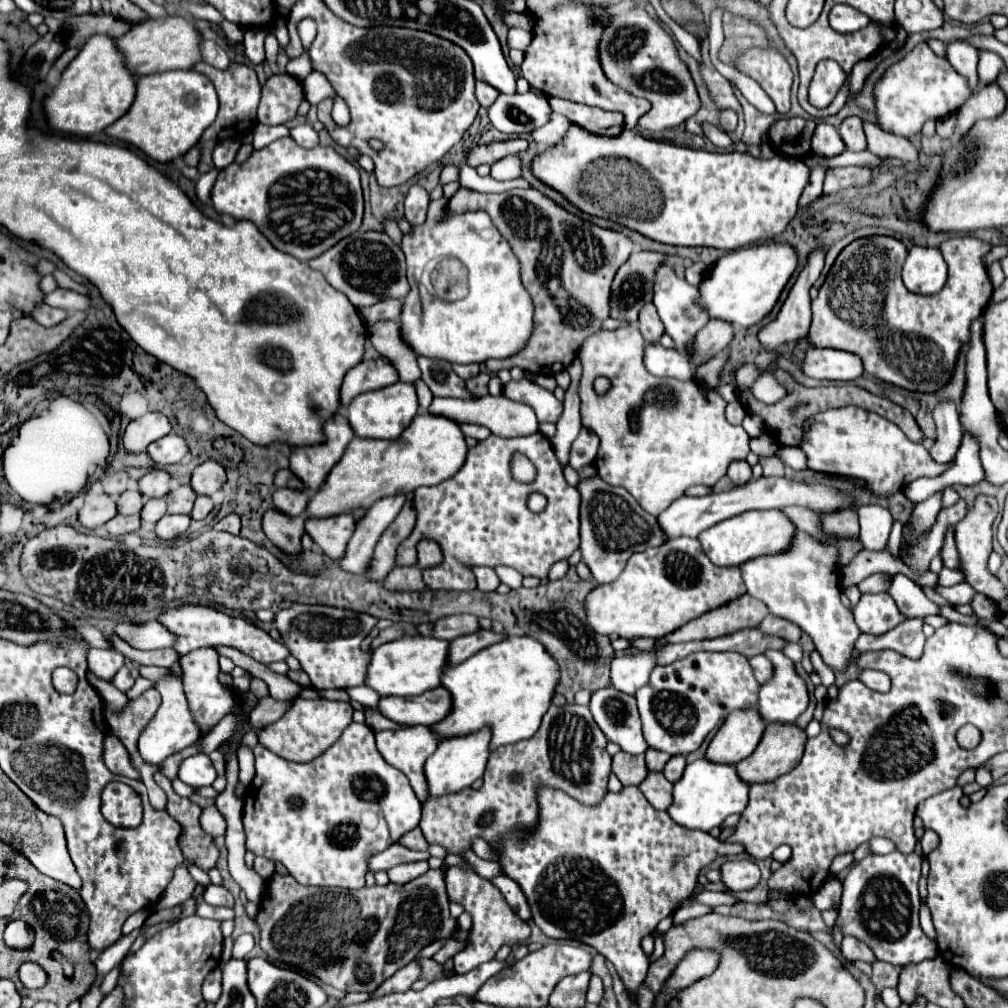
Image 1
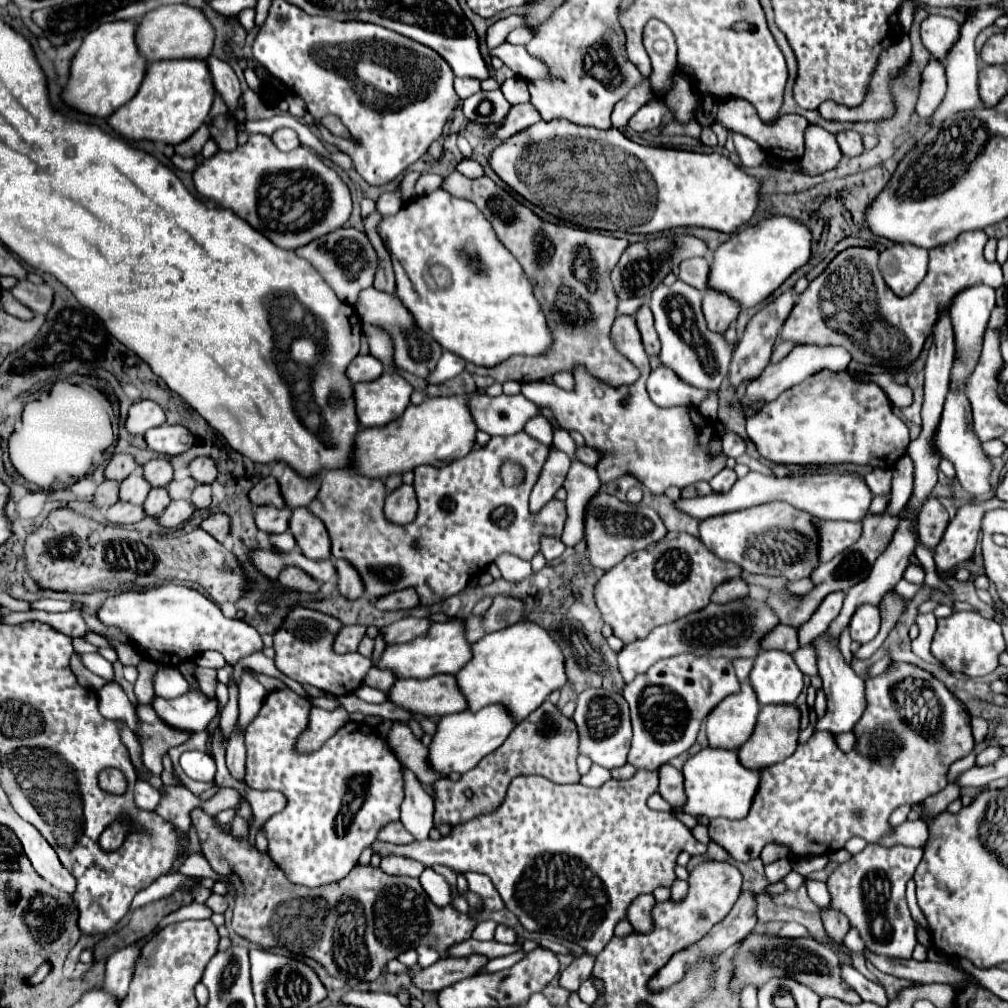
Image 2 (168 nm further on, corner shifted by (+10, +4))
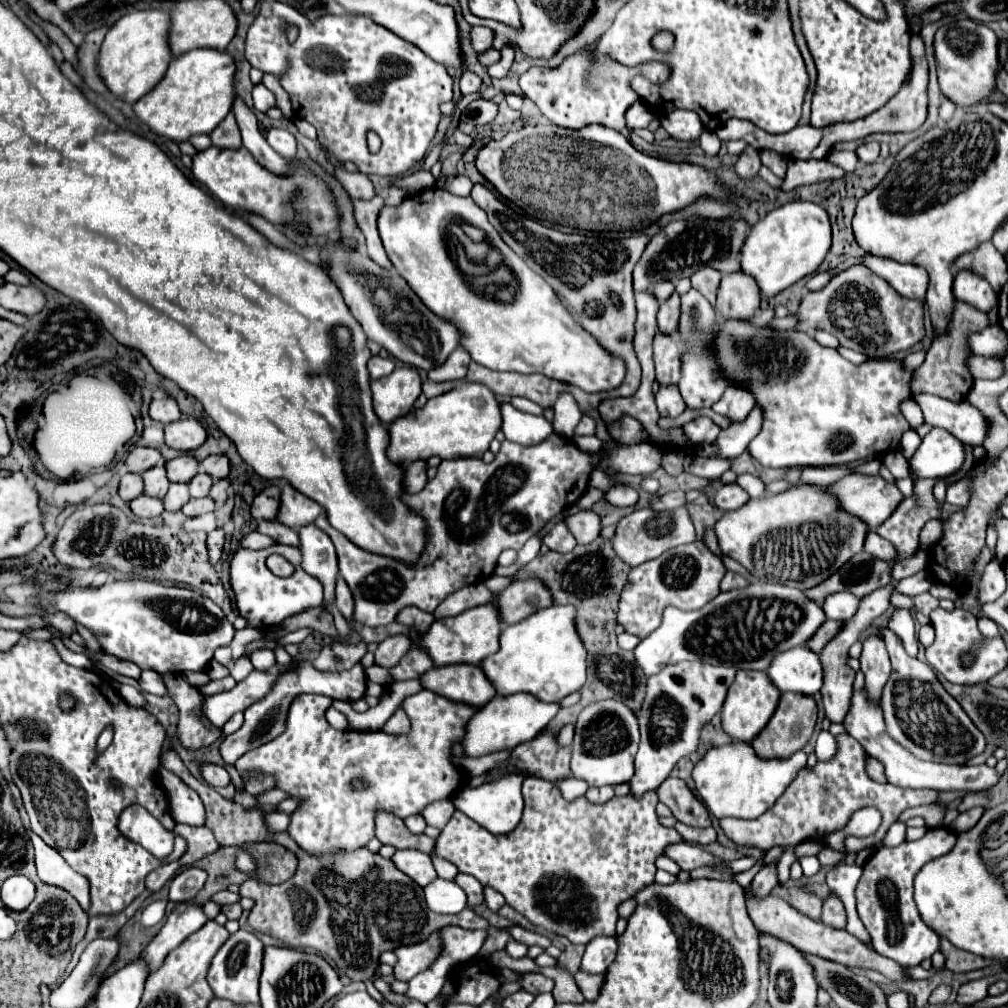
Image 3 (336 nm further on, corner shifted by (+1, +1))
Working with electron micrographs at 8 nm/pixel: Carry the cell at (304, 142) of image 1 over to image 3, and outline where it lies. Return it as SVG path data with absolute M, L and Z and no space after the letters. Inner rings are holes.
M270 127L270 129L266 131L266 141L268 141L268 145L270 145L276 153L280 153L280 155L286 157L286 159L292 159L292 157L296 155L296 139L294 139L294 135L290 135L290 133L284 131L284 129Z

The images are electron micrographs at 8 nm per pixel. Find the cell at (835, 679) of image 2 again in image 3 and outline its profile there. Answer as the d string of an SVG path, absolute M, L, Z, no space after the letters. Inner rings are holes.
M856 691L852 697L852 705L850 711L844 719L844 727L846 731L866 749L866 753L874 759L878 759L884 765L884 773L888 783L896 785L896 787L904 787L904 789L936 789L936 791L984 791L990 789L992 785L998 783L1000 779L999 773L995 768L988 767L986 764L976 765L976 767L968 767L968 765L954 765L944 763L926 763L916 759L908 749L904 749L900 743L896 743L888 733L886 733L886 725L884 725L884 717L882 717L882 709L878 709L876 705L868 703L868 697L862 691ZM974 771L972 781L964 779L966 775L970 777L970 773Z

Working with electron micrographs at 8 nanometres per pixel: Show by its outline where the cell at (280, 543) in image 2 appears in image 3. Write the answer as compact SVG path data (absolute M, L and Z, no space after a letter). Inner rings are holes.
M256 531L244 535L240 541L240 547L252 547L252 549L262 549L262 547L266 549L270 545L274 545L274 541L270 537L264 537L262 533L256 533Z

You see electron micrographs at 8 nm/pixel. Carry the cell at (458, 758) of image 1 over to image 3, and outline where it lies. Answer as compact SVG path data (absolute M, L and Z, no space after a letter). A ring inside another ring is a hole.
M514 693L512 697L494 697L488 705L480 707L476 715L470 719L464 737L464 751L470 757L480 757L504 749L514 749L520 743L534 739L558 713L558 703L544 703L530 693Z

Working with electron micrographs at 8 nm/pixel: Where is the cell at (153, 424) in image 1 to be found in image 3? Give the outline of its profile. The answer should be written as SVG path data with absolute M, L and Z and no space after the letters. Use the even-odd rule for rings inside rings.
M160 397L150 403L150 417L162 423L172 423L180 419L180 407L172 397Z

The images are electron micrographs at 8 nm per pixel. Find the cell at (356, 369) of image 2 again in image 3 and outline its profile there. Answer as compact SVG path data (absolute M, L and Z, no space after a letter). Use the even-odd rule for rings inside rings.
M374 355L370 361L368 361L368 371L370 371L370 377L372 379L380 379L380 377L386 377L394 371L396 363L392 359L382 359L380 355Z

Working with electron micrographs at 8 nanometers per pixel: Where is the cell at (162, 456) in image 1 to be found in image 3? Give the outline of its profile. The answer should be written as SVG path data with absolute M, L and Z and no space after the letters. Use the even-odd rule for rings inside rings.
M184 417L166 425L166 445L182 451L194 451L206 441L206 429L198 419Z

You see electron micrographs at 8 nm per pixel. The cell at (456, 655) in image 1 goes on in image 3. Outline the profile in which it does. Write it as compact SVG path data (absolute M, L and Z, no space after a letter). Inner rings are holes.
M528 577L508 585L498 601L502 621L512 625L526 619L530 613L542 607L550 607L552 593L548 593L548 587L538 577Z

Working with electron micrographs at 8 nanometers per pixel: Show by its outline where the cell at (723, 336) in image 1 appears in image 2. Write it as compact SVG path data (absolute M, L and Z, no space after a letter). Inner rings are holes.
M707 290L703 296L703 314L709 330L723 334L729 328L729 324L737 318L739 310L739 304L721 292Z

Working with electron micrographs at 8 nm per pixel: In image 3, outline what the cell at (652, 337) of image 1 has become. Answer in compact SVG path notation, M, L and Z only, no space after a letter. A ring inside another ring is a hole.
M656 333L654 337L654 365L656 365L656 381L660 387L678 385L680 381L680 347L674 339Z

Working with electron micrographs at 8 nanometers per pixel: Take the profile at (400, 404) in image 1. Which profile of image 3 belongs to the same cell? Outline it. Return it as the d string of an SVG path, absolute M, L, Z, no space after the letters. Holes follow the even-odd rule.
M398 365L388 377L372 381L374 413L384 425L412 411L414 401L422 393L422 379L414 367Z

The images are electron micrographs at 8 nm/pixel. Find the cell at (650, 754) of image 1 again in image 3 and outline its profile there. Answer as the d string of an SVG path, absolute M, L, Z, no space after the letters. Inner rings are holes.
M526 777L522 785L522 797L524 817L516 831L496 837L486 829L480 829L480 825L476 825L464 813L456 811L442 829L434 855L452 861L460 873L476 877L484 887L492 887L502 893L506 903L522 913L530 923L556 935L564 935L572 943L588 943L598 935L614 935L618 921L616 907L622 901L634 897L642 887L650 885L656 873L656 857L662 855L666 845L682 841L676 829L668 829L658 823L656 791L646 793L640 799L634 799L632 795L612 797L604 805L590 805L584 797L570 803L562 799L556 785L544 779Z

